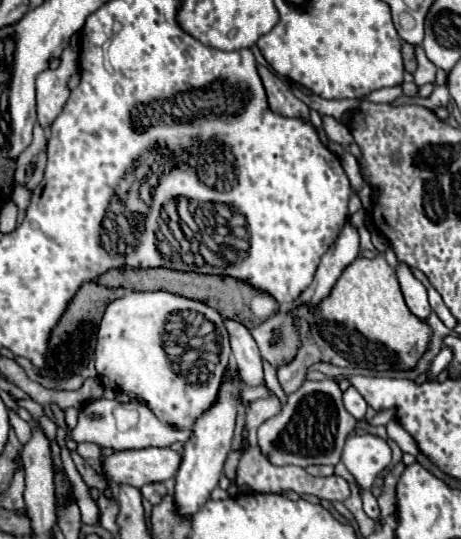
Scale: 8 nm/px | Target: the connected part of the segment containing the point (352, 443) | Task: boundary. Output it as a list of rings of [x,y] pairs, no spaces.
[[[349,435],[341,461],[363,489],[371,489],[377,475],[391,463],[391,449],[377,435]]]

